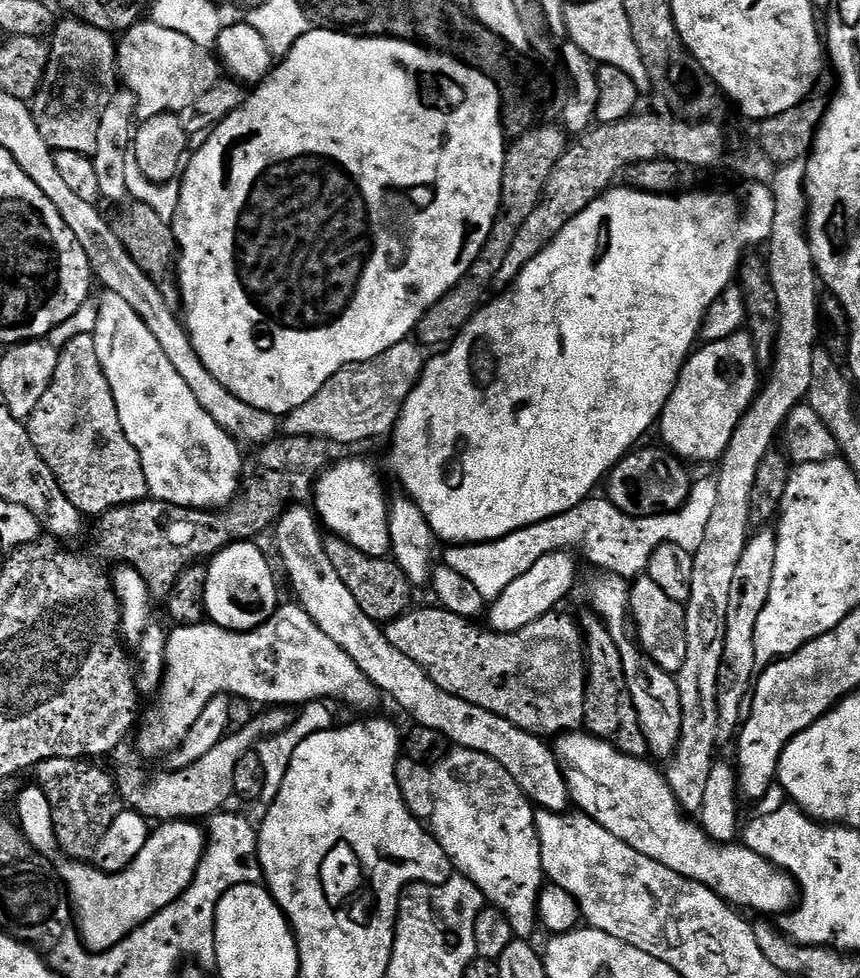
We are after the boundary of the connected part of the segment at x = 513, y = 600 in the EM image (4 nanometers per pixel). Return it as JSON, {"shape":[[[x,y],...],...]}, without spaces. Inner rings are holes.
{"shape":[[[561,550],[538,558],[538,562],[526,570],[526,574],[512,582],[498,599],[491,601],[486,612],[486,617],[492,623],[489,624],[491,631],[501,634],[517,632],[535,620],[541,620],[547,612],[557,611],[576,584],[576,560],[572,555],[571,551]]]}

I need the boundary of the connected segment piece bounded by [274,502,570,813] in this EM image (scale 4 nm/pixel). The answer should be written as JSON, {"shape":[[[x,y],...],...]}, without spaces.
{"shape":[[[297,502],[289,506],[276,521],[275,532],[276,548],[296,590],[295,599],[300,607],[310,614],[326,638],[338,642],[338,646],[354,658],[366,678],[370,678],[370,682],[374,682],[374,686],[387,699],[389,696],[402,711],[409,712],[419,727],[446,734],[449,745],[478,750],[478,754],[497,760],[537,809],[546,812],[569,811],[570,795],[564,769],[556,759],[555,751],[549,745],[547,748],[541,737],[514,726],[514,722],[498,714],[490,714],[490,710],[482,710],[482,706],[474,706],[454,694],[446,694],[446,690],[435,684],[426,670],[414,662],[414,658],[406,658],[402,650],[394,650],[394,646],[390,646],[384,637],[384,628],[368,617],[358,602],[354,602],[354,594],[346,590],[342,578],[338,578],[334,566],[330,566],[330,558],[326,558],[324,549],[322,525],[307,503]]]}

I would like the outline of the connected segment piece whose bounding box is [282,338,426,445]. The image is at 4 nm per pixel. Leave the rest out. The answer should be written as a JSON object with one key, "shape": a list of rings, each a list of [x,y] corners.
{"shape":[[[409,338],[390,346],[390,350],[378,354],[378,358],[346,366],[338,370],[310,402],[283,417],[283,431],[289,436],[308,436],[311,440],[326,440],[333,445],[360,444],[375,436],[387,437],[402,414],[406,398],[410,398],[424,373],[425,363],[425,349]]]}

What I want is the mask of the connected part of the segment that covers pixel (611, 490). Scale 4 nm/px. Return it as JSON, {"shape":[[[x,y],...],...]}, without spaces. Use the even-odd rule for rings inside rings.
{"shape":[[[637,447],[628,453],[607,477],[607,499],[614,507],[625,512],[627,516],[660,516],[664,512],[676,512],[684,507],[692,494],[693,477],[688,477],[685,461],[661,451],[659,447]]]}

